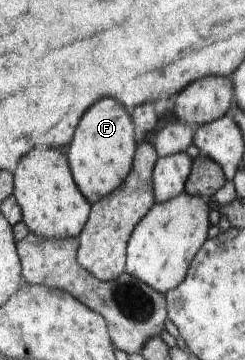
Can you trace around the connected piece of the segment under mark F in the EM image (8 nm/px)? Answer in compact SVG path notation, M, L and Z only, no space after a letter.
M102 99L96 105L92 105L86 115L82 115L78 123L78 135L74 135L74 143L70 143L70 168L73 169L74 180L77 181L80 193L86 197L89 203L96 203L102 197L120 188L124 184L124 179L130 173L135 156L136 143L134 139L134 129L130 112L126 113L124 107L114 101L114 99Z

